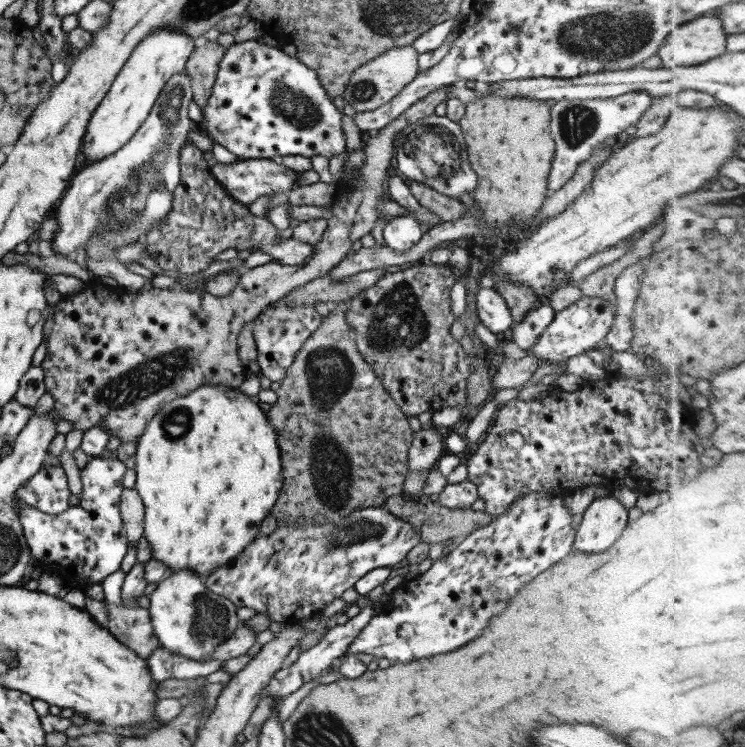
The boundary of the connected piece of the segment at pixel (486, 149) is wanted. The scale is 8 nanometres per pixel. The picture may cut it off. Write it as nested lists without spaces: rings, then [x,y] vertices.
[[[487,95],[486,97],[481,97],[480,99],[475,99],[474,101],[469,101],[465,104],[463,116],[457,123],[460,126],[464,143],[466,144],[466,151],[471,170],[477,177],[477,186],[470,195],[477,202],[479,208],[483,210],[482,217],[479,217],[477,214],[474,215],[474,217],[476,219],[481,219],[486,225],[491,226],[502,225],[503,223],[507,223],[508,225],[518,225],[521,221],[532,217],[540,209],[543,199],[550,193],[546,187],[547,175],[549,174],[550,164],[554,155],[554,142],[548,127],[550,125],[550,106],[546,104],[545,101],[537,99],[526,99],[521,97],[507,98]]]

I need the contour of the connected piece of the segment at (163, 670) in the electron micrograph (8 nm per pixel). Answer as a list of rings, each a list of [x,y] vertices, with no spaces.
[[[161,646],[156,648],[145,661],[150,672],[150,677],[157,683],[167,680],[167,678],[181,680],[206,676],[211,674],[211,672],[219,670],[223,662],[223,660],[194,661],[169,652]]]

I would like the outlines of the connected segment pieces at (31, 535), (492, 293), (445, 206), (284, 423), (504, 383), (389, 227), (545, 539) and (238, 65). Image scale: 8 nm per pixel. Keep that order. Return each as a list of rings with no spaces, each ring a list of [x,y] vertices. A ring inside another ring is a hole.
[[[93,457],[79,473],[82,488],[79,496],[80,501],[77,505],[67,508],[65,513],[49,515],[26,504],[18,506],[16,514],[22,528],[22,537],[26,540],[26,548],[29,549],[30,557],[27,565],[30,566],[31,571],[37,567],[42,570],[57,569],[60,572],[61,580],[68,584],[68,590],[81,591],[86,584],[99,583],[108,574],[119,570],[119,562],[121,562],[128,545],[118,507],[120,494],[123,490],[121,478],[125,470],[125,465],[118,459],[107,460]]]
[[[491,286],[481,287],[475,296],[477,317],[489,332],[499,334],[505,333],[512,326],[509,308],[505,305],[503,298]]]
[[[406,179],[405,182],[415,200],[423,208],[426,208],[429,212],[437,216],[439,222],[457,220],[467,212],[465,205],[457,199],[439,194],[432,188],[414,180]]]
[[[351,297],[351,299],[339,301],[335,305],[335,308],[326,317],[322,318],[319,328],[311,333],[311,336],[304,341],[300,350],[296,353],[296,357],[291,361],[288,370],[285,372],[285,377],[280,382],[281,385],[275,391],[277,400],[270,405],[269,411],[266,412],[268,421],[271,423],[276,434],[281,464],[281,488],[270,512],[271,517],[276,521],[277,525],[297,526],[307,521],[313,521],[319,524],[341,521],[347,517],[349,512],[353,512],[353,510],[381,507],[388,496],[393,496],[403,491],[402,484],[408,473],[408,468],[406,467],[407,453],[414,432],[409,429],[407,417],[399,410],[399,407],[387,394],[387,391],[381,387],[381,381],[371,371],[369,363],[365,362],[362,356],[356,351],[352,331],[345,321],[346,312],[350,311],[351,303],[356,298]]]
[[[529,354],[520,359],[504,360],[497,366],[490,385],[497,391],[501,388],[521,387],[529,380],[539,364],[540,358]]]
[[[413,216],[393,217],[382,229],[384,246],[395,253],[409,251],[422,236],[422,228]]]
[[[530,492],[517,498],[505,513],[466,535],[446,556],[432,561],[427,571],[405,577],[388,594],[388,601],[382,604],[381,610],[376,611],[359,634],[353,637],[346,652],[333,659],[323,673],[337,671],[344,656],[357,656],[359,652],[399,664],[445,654],[465,645],[482,633],[490,618],[497,616],[512,601],[519,588],[573,551],[575,528],[569,525],[572,516],[561,497],[555,496],[554,492]]]
[[[257,39],[233,43],[228,46],[228,49],[225,49],[218,64],[216,77],[212,84],[207,104],[203,107],[201,112],[207,128],[205,136],[210,140],[214,140],[217,144],[223,146],[223,148],[226,148],[229,152],[239,157],[239,159],[271,159],[273,156],[282,157],[289,155],[299,155],[305,158],[310,158],[311,156],[325,156],[325,158],[329,159],[332,156],[341,154],[341,152],[346,149],[345,137],[343,136],[343,131],[341,131],[340,112],[333,105],[331,98],[327,96],[325,91],[321,88],[314,70],[301,64],[296,56],[287,56],[279,47],[266,45]]]

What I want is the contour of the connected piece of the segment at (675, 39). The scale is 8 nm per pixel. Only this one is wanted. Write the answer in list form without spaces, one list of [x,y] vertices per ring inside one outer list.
[[[711,14],[696,18],[679,28],[670,28],[666,35],[655,55],[655,63],[661,67],[699,66],[728,52],[729,34],[724,29],[724,22]]]

